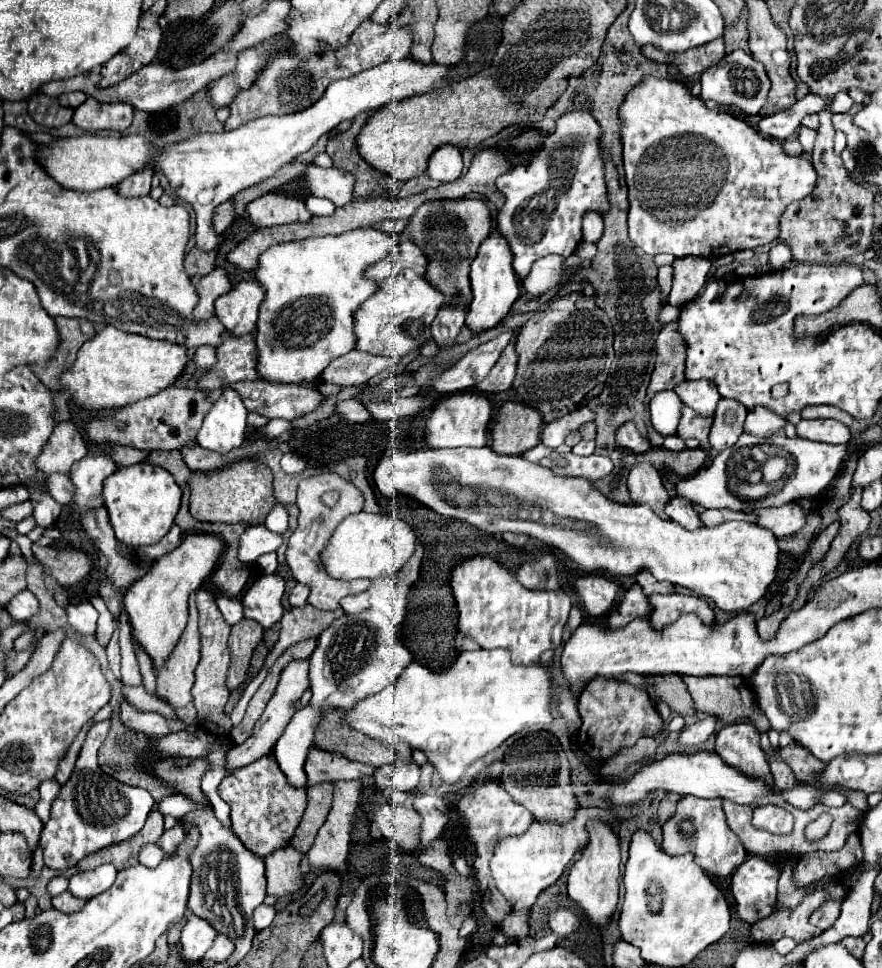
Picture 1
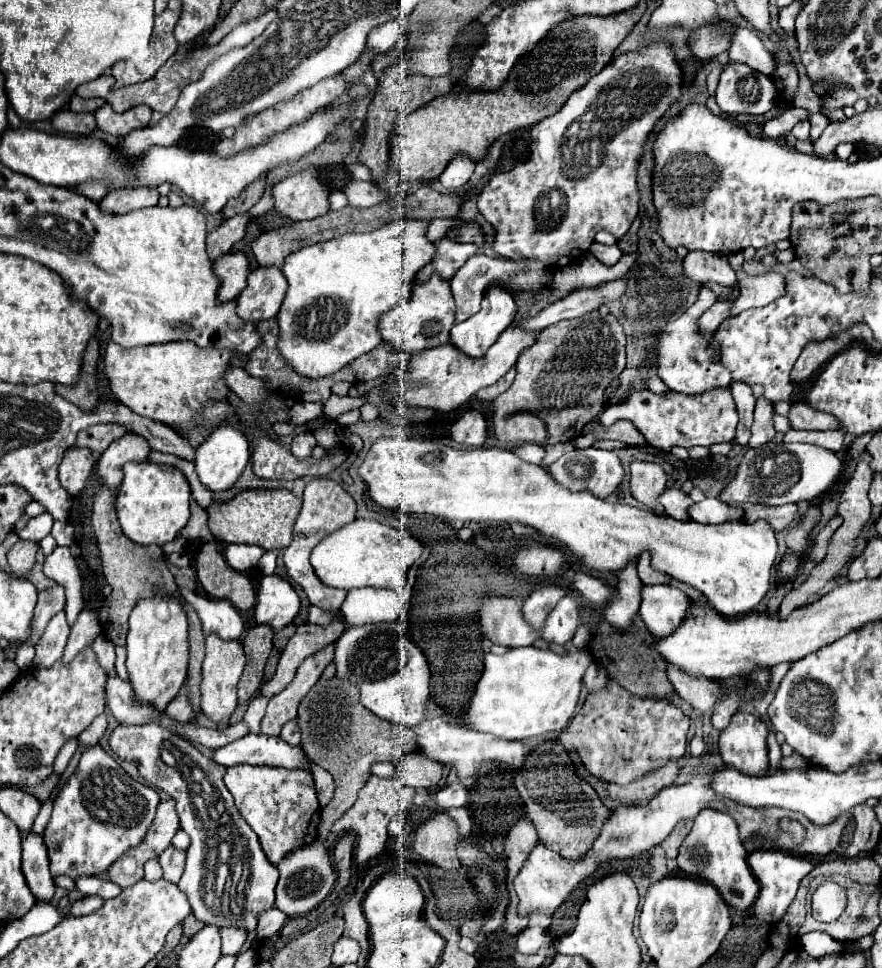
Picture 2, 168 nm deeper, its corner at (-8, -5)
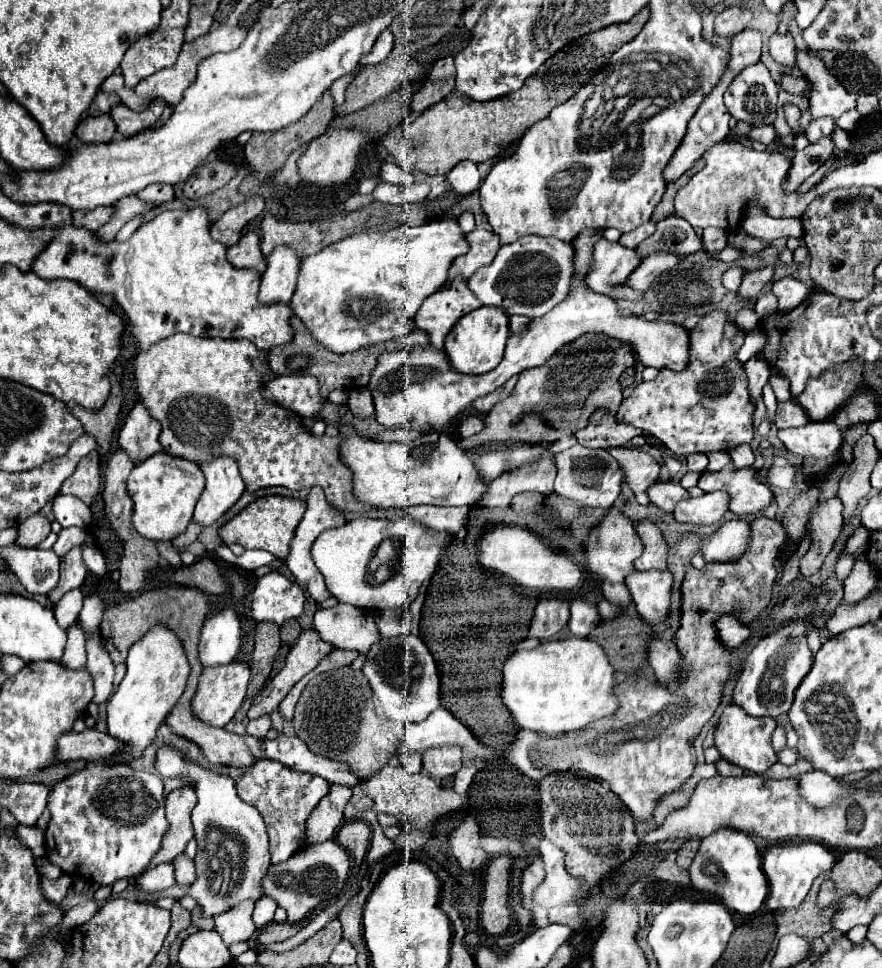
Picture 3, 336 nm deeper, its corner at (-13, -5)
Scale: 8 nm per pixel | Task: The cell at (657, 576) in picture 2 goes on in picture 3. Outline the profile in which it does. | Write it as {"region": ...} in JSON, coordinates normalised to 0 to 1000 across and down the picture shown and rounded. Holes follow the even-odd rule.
{"region":[[[736,535],[724,537],[720,543],[731,564],[724,579],[720,579],[720,587],[722,589],[754,589],[756,587],[756,560],[754,560],[752,550]]]}

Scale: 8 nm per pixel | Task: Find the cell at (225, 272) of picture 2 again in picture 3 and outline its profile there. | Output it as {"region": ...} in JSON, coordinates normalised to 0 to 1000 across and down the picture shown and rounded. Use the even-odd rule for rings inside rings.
{"region":[[[280,240],[273,244],[273,248],[257,258],[257,269],[269,277],[289,277],[294,283],[298,283],[303,269],[294,256],[291,240]]]}

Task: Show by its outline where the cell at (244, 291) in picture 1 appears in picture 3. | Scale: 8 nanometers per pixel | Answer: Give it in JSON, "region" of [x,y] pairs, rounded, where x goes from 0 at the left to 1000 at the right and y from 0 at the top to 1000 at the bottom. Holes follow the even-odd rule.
{"region":[[[316,254],[303,267],[303,279],[296,287],[294,310],[300,314],[310,312],[328,312],[339,285],[341,264],[332,258],[332,254]]]}

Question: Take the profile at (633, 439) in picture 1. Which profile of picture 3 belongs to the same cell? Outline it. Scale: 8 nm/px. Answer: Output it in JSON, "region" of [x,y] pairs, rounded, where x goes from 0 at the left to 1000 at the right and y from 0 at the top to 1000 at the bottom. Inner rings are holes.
{"region":[[[675,424],[670,436],[656,444],[654,457],[666,463],[686,463],[686,461],[709,461],[715,452],[724,450],[727,444],[720,440],[711,440],[695,432],[690,424]]]}

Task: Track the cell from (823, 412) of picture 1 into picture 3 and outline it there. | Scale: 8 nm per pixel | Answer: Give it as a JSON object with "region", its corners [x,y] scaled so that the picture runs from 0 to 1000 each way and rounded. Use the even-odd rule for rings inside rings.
{"region":[[[892,413],[888,417],[881,419],[881,428],[879,428],[879,440],[885,442],[901,442],[901,440],[913,440],[917,436],[910,419],[906,419],[906,415],[901,413]]]}

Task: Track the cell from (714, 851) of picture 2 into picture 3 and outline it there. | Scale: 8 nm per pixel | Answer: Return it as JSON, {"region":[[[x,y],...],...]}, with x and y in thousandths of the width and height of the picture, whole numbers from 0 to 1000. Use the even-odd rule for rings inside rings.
{"region":[[[817,855],[795,868],[795,876],[781,897],[781,903],[783,903],[783,913],[788,919],[806,924],[820,936],[838,944],[858,942],[872,924],[872,913],[865,901],[863,880],[858,878],[851,864],[831,855]]]}

